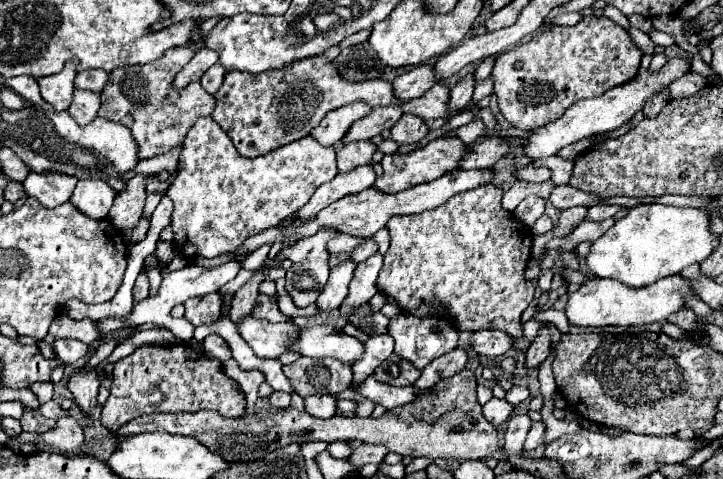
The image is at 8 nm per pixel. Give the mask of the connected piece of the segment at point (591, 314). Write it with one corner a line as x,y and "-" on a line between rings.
682,274
668,276
644,288
632,288
626,284
620,284
618,280
592,278
586,284
582,284
576,292
570,294
568,304
566,304
566,316
570,324
594,326
594,328
610,326
610,324
640,326
640,324
650,324
650,322
666,322
668,316
686,308
688,296
698,296
698,294
694,290
692,280
684,278

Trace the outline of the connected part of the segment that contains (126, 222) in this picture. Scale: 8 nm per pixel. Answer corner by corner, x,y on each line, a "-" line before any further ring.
136,174
132,180
128,180
128,188
124,192
118,192
116,204
112,206
112,212
108,214
108,220
118,230
132,230
134,226
138,226
142,218
148,178
158,178
158,176
156,174

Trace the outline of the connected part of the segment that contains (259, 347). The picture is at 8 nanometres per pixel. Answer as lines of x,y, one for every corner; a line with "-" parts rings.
252,316
242,320
238,332
258,358
278,358
280,354
290,352
300,336
300,328
292,320
272,324
266,320
254,320

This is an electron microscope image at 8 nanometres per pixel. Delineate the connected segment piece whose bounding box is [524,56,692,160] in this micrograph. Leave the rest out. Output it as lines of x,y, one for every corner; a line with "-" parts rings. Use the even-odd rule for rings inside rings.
676,56
676,58
668,60
658,72
652,72
648,68
640,68
640,72
632,80
628,80
626,84
610,88
600,98
580,100
580,102
572,104
572,108
568,108
568,112
564,112
564,116
560,120
554,120
552,124
546,124
544,128
536,128
534,134
528,140
530,144
524,148
524,154
528,158
532,158
532,160
544,158
544,156
552,156
560,148
564,148
564,146
568,146
572,142
578,142
578,140
588,138
592,134
600,134
600,132
608,132
608,130
620,128
622,124
626,124
628,120
632,120
634,114
640,112
644,108
644,104
654,94
666,90
674,80
682,78
690,70
692,70
692,64
690,64
690,60
686,56

